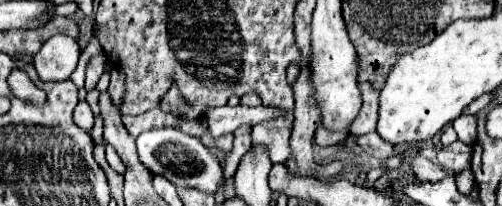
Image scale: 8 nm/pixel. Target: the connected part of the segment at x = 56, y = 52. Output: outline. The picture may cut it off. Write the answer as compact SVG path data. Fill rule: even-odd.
M57 34L49 38L35 54L35 70L41 80L67 80L77 66L79 54L79 46L71 36Z

